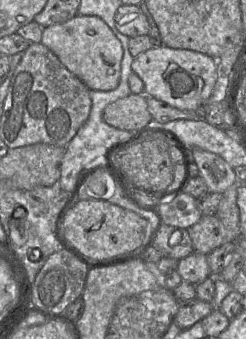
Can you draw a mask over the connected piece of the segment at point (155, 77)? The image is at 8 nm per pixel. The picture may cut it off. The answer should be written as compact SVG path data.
M156 45L134 57L131 69L144 84L144 93L181 110L200 108L211 95L217 77L216 61L203 53Z

